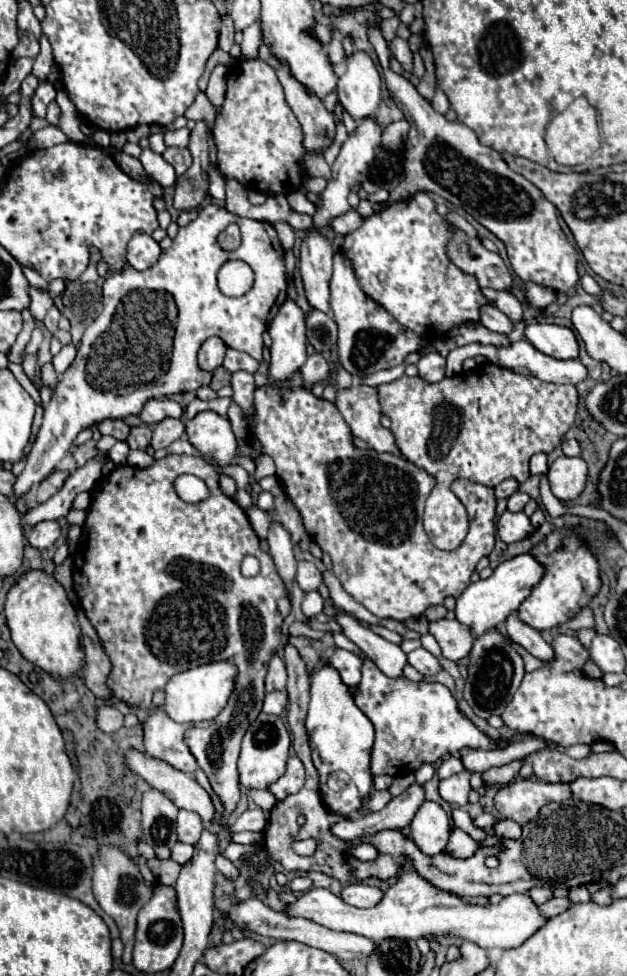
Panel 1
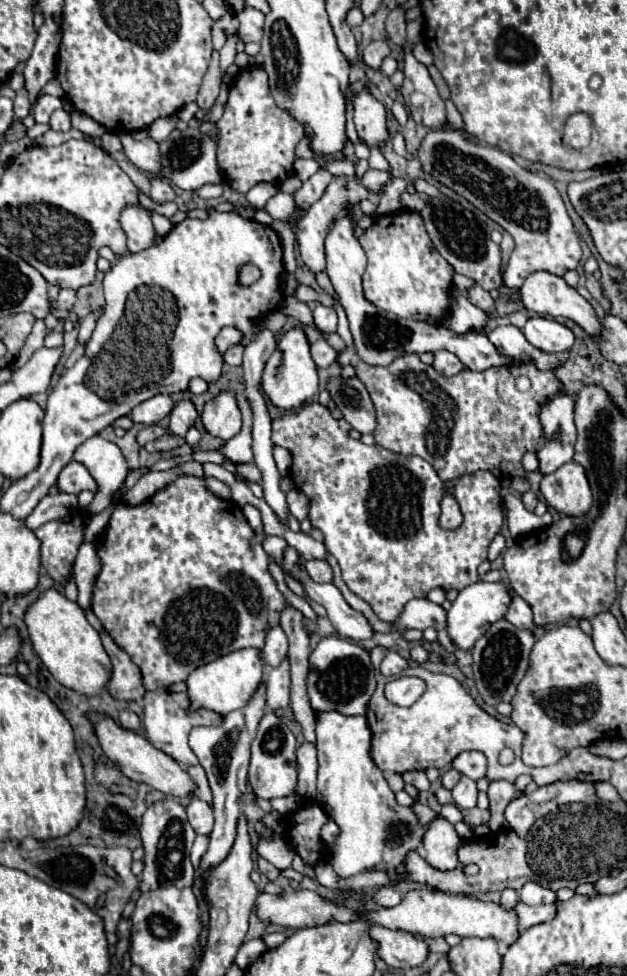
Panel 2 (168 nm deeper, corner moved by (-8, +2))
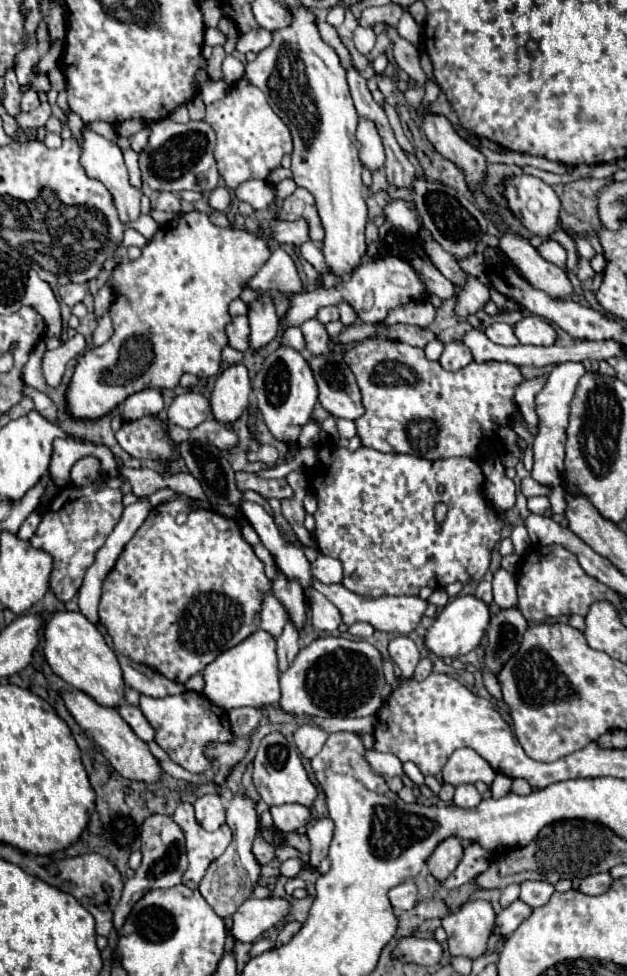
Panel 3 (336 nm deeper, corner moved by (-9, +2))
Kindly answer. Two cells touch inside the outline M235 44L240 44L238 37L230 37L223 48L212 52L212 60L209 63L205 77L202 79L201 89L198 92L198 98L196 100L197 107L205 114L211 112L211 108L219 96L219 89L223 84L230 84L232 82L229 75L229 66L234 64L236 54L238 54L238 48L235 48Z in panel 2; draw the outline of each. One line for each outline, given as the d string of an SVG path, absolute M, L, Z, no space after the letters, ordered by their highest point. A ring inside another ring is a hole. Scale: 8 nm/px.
M230 37L223 48L219 50L220 54L220 70L222 70L222 83L230 84L232 82L231 76L229 75L229 66L234 64L236 54L238 54L238 48L235 48L235 44L240 44L238 37Z
M217 50L212 52L212 60L209 63L205 77L202 79L201 89L196 100L197 107L205 114L211 112L211 108L219 96L222 85L222 70L220 70L220 54Z

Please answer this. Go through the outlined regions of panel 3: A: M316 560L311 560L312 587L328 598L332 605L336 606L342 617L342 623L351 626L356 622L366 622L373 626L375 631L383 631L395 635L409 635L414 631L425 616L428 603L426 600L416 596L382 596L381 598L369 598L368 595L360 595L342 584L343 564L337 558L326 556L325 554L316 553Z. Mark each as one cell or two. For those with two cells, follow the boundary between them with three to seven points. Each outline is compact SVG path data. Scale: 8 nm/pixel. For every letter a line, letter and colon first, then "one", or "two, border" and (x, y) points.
A: two, border (313, 578), (315, 577), (324, 583), (341, 583)

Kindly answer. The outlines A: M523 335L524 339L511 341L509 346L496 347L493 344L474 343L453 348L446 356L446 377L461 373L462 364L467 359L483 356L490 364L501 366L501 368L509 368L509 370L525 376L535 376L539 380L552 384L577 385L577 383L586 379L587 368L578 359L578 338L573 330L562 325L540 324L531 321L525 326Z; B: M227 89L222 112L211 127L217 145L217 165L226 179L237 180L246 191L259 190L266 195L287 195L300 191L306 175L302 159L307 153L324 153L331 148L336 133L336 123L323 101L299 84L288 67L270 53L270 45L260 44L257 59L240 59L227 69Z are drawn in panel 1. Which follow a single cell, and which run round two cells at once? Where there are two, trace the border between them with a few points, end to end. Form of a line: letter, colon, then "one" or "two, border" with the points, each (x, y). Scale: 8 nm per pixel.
A: two, border (524, 339), (552, 357), (577, 359)
B: two, border (258, 58), (263, 59), (275, 71), (286, 102), (300, 126), (301, 143), (307, 152)

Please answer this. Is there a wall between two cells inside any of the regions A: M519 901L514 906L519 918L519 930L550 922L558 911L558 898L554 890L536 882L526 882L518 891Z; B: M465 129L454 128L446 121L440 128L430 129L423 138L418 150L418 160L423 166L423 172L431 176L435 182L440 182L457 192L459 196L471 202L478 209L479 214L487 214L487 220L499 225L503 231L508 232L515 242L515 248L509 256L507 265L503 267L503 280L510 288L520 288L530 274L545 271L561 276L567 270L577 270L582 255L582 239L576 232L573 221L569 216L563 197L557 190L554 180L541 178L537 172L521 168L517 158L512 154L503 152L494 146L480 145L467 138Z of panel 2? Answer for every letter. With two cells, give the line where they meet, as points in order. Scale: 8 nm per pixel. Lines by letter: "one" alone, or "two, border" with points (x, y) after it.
A: two, border (519, 900), (529, 905), (557, 901)
B: one

